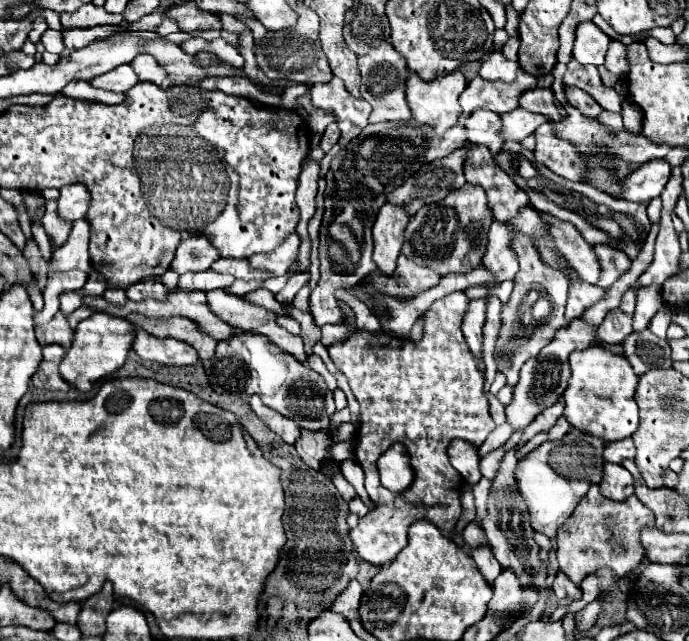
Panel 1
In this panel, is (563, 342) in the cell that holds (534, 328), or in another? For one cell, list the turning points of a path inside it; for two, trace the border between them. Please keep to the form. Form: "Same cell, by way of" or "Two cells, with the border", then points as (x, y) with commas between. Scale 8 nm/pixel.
Two cells, with the border (514, 386), (518, 382), (522, 365), (528, 359), (536, 357), (545, 347), (545, 344), (552, 341), (554, 335), (561, 328), (567, 327), (569, 322)

